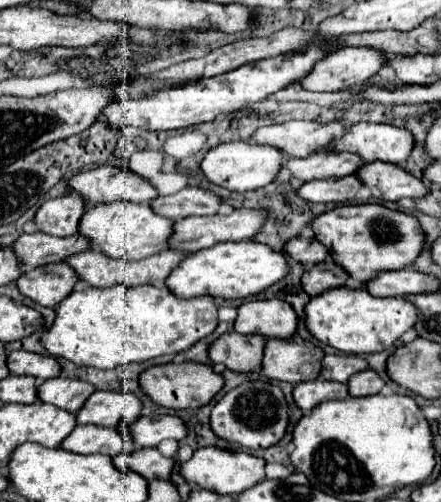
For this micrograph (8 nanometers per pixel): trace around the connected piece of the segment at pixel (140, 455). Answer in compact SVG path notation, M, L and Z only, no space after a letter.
M137 449L131 453L121 453L113 457L113 463L121 471L135 471L147 481L169 479L173 469L173 459L163 457L157 449Z

